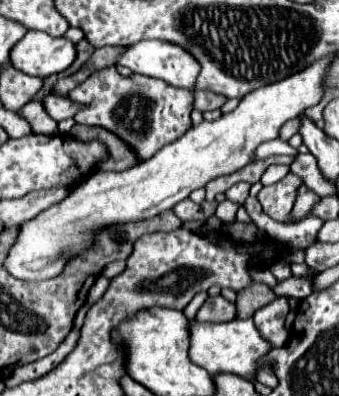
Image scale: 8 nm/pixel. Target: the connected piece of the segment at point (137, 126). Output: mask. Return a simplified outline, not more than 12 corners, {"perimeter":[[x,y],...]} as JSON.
{"perimeter":[[115,66],[69,92],[77,124],[145,162],[191,128],[191,90]]}

